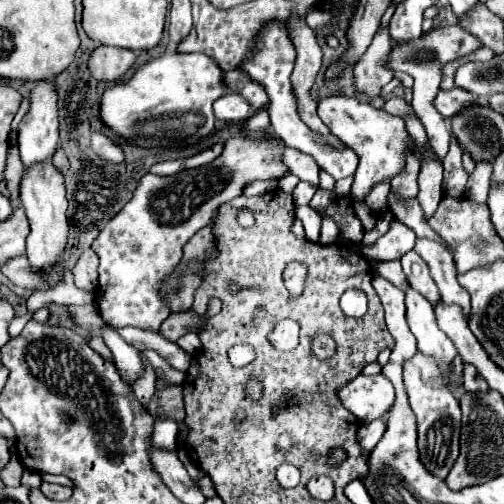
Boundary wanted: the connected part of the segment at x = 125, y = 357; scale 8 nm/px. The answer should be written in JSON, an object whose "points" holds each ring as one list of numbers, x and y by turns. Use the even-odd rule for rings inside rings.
{"points":[[104,329,102,331,102,339,104,343,108,345,108,349,112,351,114,355,114,363,118,367,118,371,136,371,136,377,142,375,144,367,142,367,142,361,138,357,138,349,132,349,126,341,122,341,118,337,118,333,114,329]]}

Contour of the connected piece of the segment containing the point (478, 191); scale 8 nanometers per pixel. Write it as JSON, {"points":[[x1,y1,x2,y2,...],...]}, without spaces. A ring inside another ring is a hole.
{"points":[[490,161,476,163,476,169,472,171,466,183,466,197,476,199,478,203,484,203,490,187,490,177,492,177,492,163]]}

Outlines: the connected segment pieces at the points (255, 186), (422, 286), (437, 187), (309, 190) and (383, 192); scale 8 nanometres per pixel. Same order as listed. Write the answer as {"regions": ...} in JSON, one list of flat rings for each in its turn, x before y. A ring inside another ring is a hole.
{"regions":[[[269,179,268,181,255,181,254,183,248,184,244,191,242,192,243,196,251,197,261,194,268,193,270,190,274,191,277,189,278,181]],[[412,250,401,257,400,263,411,287,418,289,430,303,436,303,440,295,426,261]],[[424,159,418,175,418,185,418,201,424,209,426,219,430,219,442,199,442,163,436,159]],[[300,181,300,183,296,185,296,189,294,189,294,203,296,203,296,205,308,205,310,199,312,199,312,195,314,195,314,191,316,191,316,189,314,189,310,183]],[[384,179,382,183,378,183,378,185,373,187,364,202,372,210,385,211,388,191,390,191,390,179]]]}

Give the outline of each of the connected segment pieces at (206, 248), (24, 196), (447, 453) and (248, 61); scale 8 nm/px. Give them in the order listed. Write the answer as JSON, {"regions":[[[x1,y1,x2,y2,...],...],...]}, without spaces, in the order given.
{"regions":[[[210,221,184,245,184,255,178,267,161,287,160,294,171,312,187,312,188,307,192,307,194,293,206,275,204,263,218,255,218,239,212,229,214,221]],[[44,163,44,167,32,167,32,171,24,173,20,183,20,199,30,221,30,235,26,239,26,257,30,267,36,271,46,271,54,265,62,265,70,229,70,219,66,217,68,199,64,189,64,175,56,171,52,163]],[[420,351,412,359,404,361,404,385,410,399,410,407,416,413,416,421,418,421,420,459,428,467,428,471,432,471,440,479,446,479,458,455,458,437,460,437,458,397,444,383,442,371,436,365,436,361]],[[266,23,260,31,260,35,256,37,256,45,254,49,246,55,246,59,240,63,240,69,246,71,254,81,258,81,268,97,268,115,270,115,270,125,274,129,274,133,284,139,284,143,288,147,294,147,302,153,308,153,322,171,326,171,328,175,332,175,336,181,344,179,348,175,354,175,356,167,358,167,358,157,352,149,344,147,340,143,340,139,336,139,334,135,316,135,314,131,310,131,310,127,300,119,298,115,298,101,296,95,292,91,292,83,290,83,290,75,294,69,294,61,296,61,296,49,292,45,292,41,288,39,288,31,286,27,282,27,280,23]]]}

